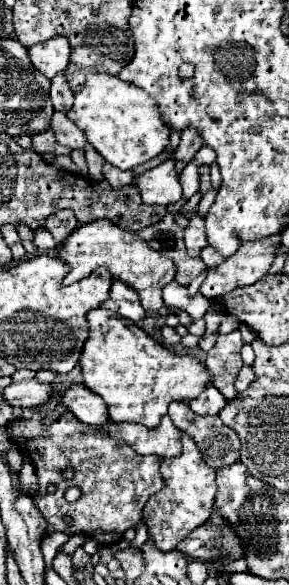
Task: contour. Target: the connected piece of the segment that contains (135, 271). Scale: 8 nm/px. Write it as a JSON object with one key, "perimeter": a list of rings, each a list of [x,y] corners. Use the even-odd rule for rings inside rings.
{"perimeter":[[[97,220],[77,228],[59,248],[59,258],[71,266],[71,272],[65,276],[63,282],[77,282],[79,278],[87,278],[97,266],[105,266],[109,268],[113,278],[125,282],[141,294],[141,304],[147,312],[161,310],[161,290],[175,278],[175,264],[171,262],[171,258],[163,258],[159,252],[151,250],[151,246],[147,246],[147,242],[143,242],[137,232],[127,232],[107,220]]]}

